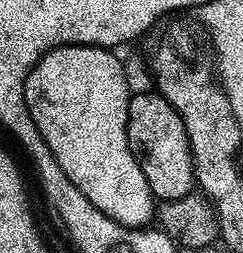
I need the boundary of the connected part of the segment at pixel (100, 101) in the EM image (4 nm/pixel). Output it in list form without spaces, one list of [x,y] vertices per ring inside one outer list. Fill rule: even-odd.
[[[70,44],[64,48],[52,48],[52,50],[49,51],[46,56],[41,57],[41,61],[29,71],[29,77],[25,80],[25,104],[29,108],[29,113],[35,122],[35,126],[39,130],[39,134],[47,142],[47,146],[51,150],[55,162],[59,162],[63,174],[67,174],[67,178],[71,178],[71,182],[85,195],[87,202],[91,202],[100,212],[107,214],[107,218],[111,218],[123,226],[127,226],[128,228],[144,228],[154,219],[155,197],[153,191],[147,186],[147,178],[141,169],[141,161],[133,155],[133,150],[129,147],[127,118],[129,117],[129,98],[131,93],[125,81],[125,64],[122,63],[122,61],[117,61],[113,56],[116,55],[114,55],[110,49],[89,48],[86,44]]]

